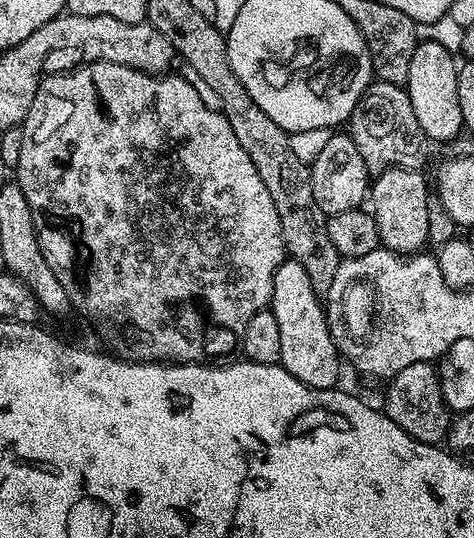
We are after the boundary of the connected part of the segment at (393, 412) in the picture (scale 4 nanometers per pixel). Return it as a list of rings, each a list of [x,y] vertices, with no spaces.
[[[420,361],[403,367],[394,377],[388,378],[385,389],[383,412],[389,416],[391,423],[399,423],[411,439],[419,443],[440,446],[449,436],[451,410],[443,399],[439,369],[434,362]]]

